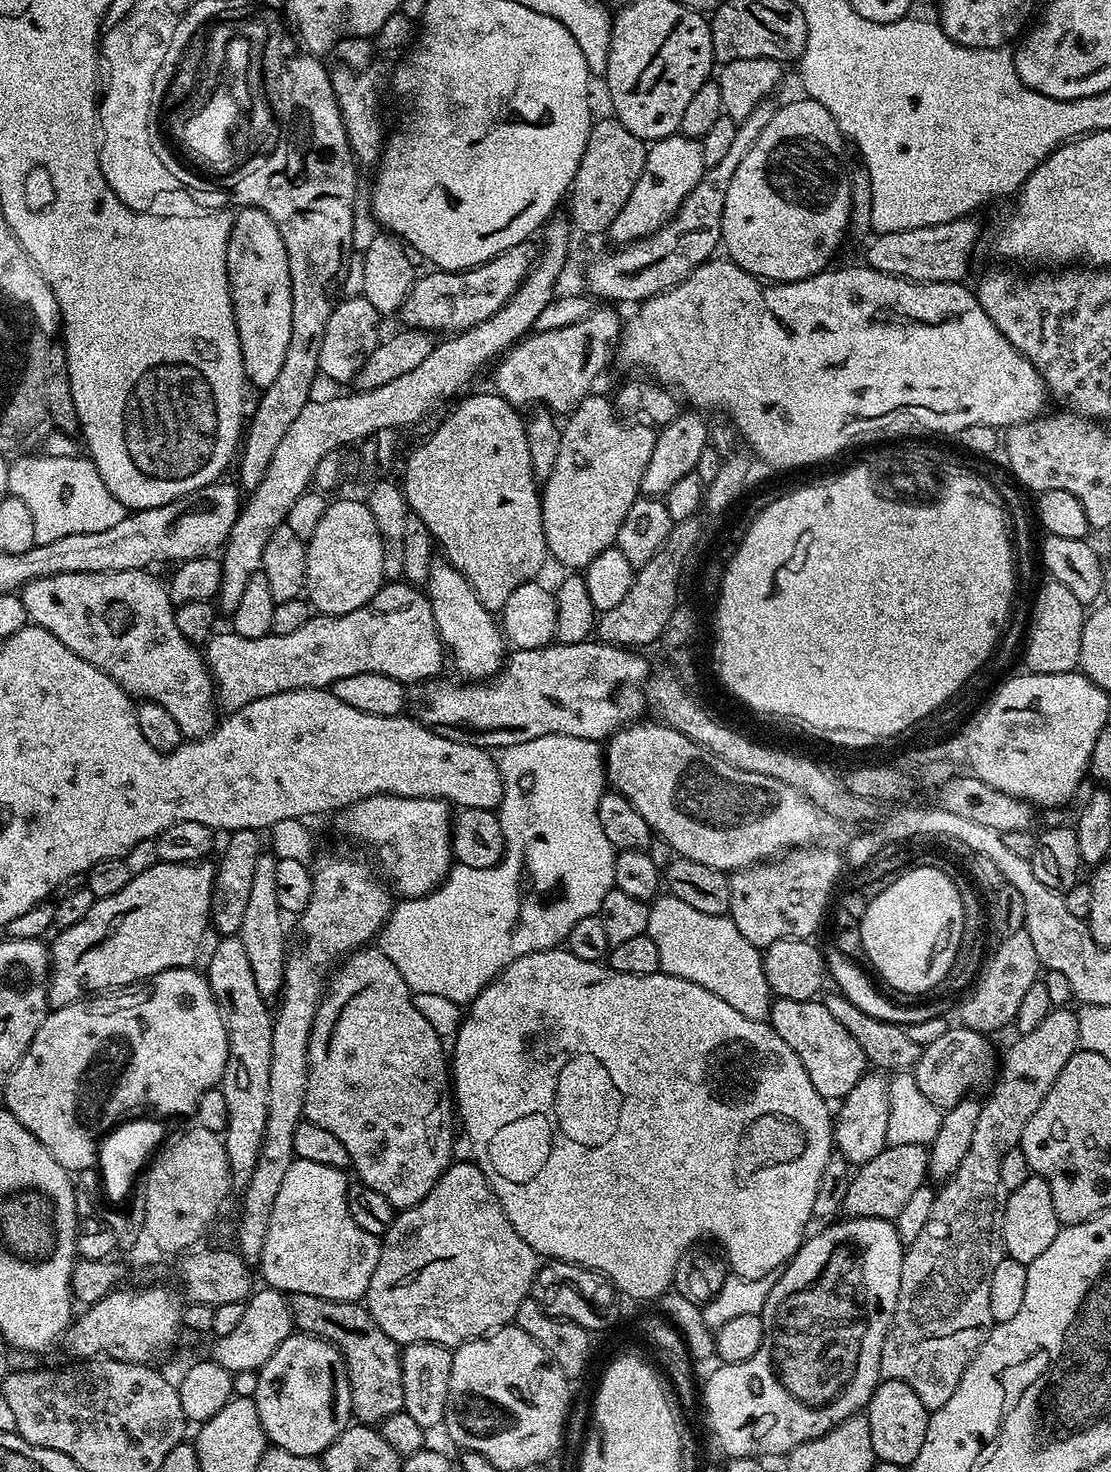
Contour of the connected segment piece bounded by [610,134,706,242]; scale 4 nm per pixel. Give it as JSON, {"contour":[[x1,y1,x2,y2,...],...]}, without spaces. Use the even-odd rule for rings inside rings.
{"contour":[[673,134,653,143,646,154,642,174,638,174,638,182,634,190,630,190,626,206,622,206,620,216,614,218,610,236,620,240,616,242,631,242,656,232,676,212,677,205,694,188,705,171,704,153,699,139]]}

